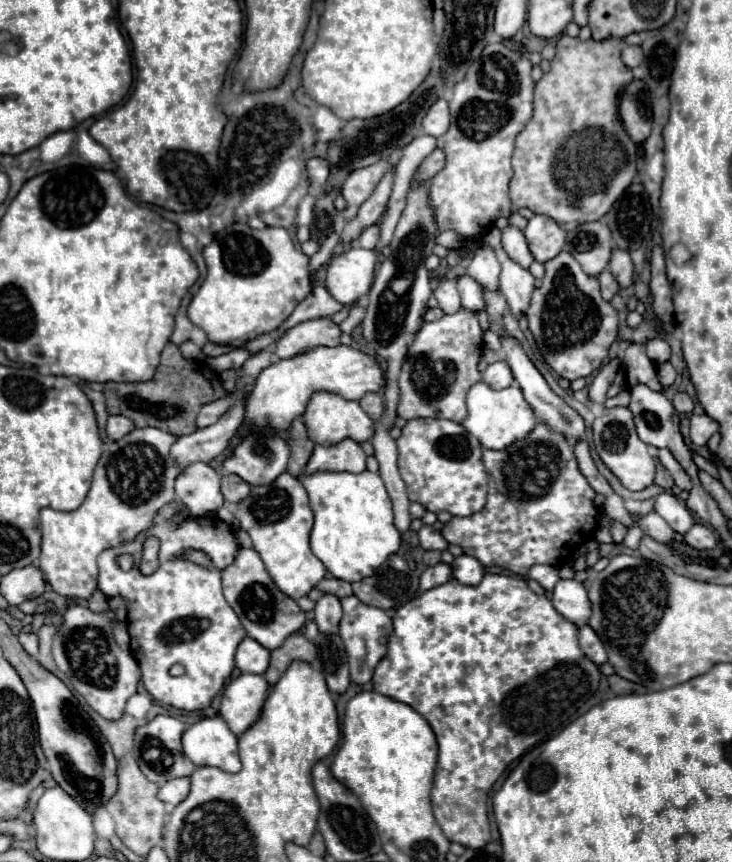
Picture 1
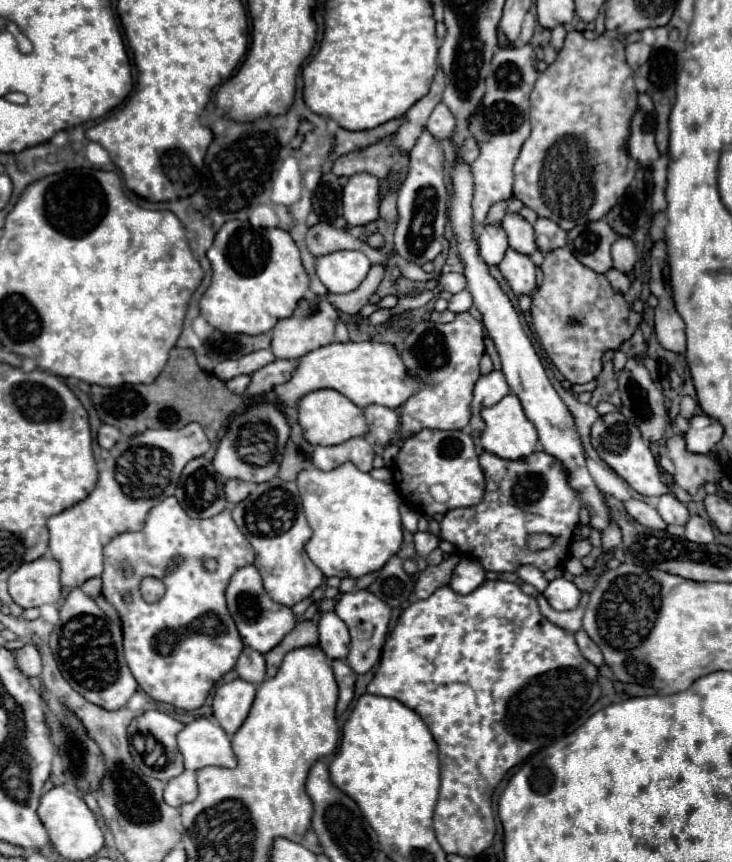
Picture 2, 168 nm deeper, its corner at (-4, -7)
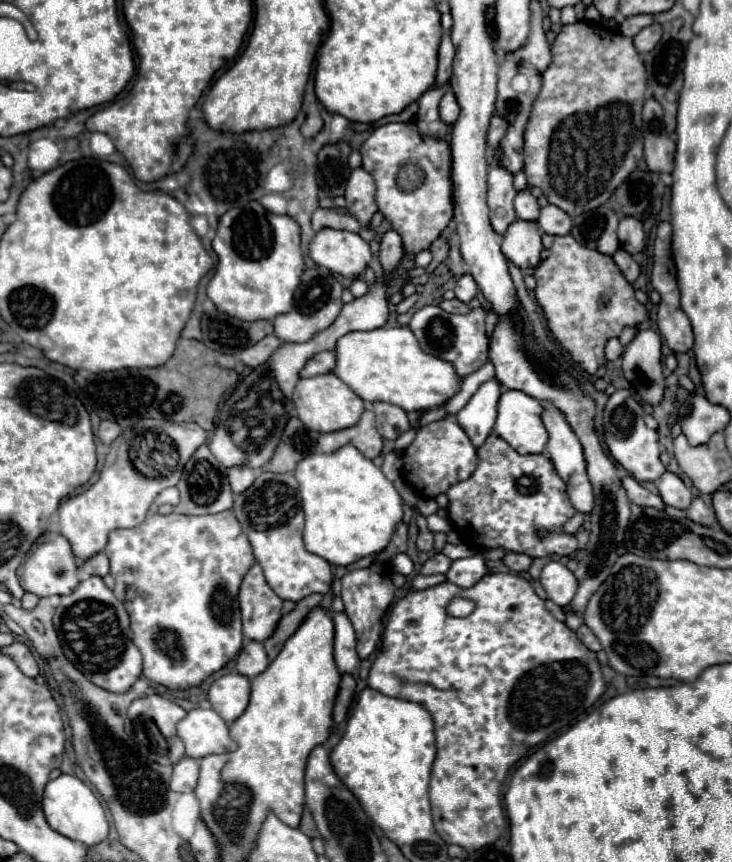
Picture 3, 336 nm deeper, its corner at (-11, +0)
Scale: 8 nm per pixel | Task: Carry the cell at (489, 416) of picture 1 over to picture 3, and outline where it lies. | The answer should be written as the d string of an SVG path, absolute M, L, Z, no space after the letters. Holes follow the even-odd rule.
M504 390L498 402L494 434L500 434L518 454L540 454L548 442L542 410L540 400L520 390Z

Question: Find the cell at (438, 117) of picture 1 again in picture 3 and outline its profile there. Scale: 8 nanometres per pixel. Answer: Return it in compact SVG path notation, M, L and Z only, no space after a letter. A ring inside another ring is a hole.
M446 92L444 98L440 100L440 118L446 124L454 124L458 120L458 114L460 114L460 106L456 102L456 96L452 92Z

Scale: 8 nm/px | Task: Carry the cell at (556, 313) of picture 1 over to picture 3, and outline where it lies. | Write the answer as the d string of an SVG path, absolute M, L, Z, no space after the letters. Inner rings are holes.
M570 234L554 236L550 256L534 268L534 278L536 278L534 294L548 318L548 328L552 330L556 340L572 354L572 358L590 374L594 374L598 366L606 362L604 346L610 338L620 336L624 326L636 326L646 320L646 308L640 302L636 302L632 284L624 278L624 274L620 274L620 268L616 266L612 256L580 246L580 242L576 242Z

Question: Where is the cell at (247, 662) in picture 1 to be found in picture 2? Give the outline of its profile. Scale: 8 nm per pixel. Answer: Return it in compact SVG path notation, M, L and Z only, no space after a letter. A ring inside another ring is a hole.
M245 647L241 657L237 659L235 669L237 669L239 677L249 683L259 685L261 681L265 681L265 657L261 653L257 653L255 649Z

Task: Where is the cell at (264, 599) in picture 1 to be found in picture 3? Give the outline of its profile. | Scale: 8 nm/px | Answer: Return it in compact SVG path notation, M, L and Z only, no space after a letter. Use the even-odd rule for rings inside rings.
M254 564L244 576L238 600L242 612L242 634L248 640L264 642L282 618L282 600L272 592L258 564Z

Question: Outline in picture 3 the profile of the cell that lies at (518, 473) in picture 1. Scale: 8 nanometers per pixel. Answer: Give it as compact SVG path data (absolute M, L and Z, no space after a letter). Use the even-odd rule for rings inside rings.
M494 432L478 448L478 466L476 466L474 474L464 482L452 484L446 492L446 496L450 500L448 516L450 516L456 532L460 534L462 542L472 548L478 548L478 550L504 548L506 552L520 552L520 554L528 554L530 558L546 558L548 554L570 556L578 548L574 534L562 532L562 526L566 524L566 520L570 520L576 514L576 510L568 500L566 486L564 486L562 478L556 474L552 460L546 458L544 454L522 456ZM540 530L544 530L544 536L538 534Z

